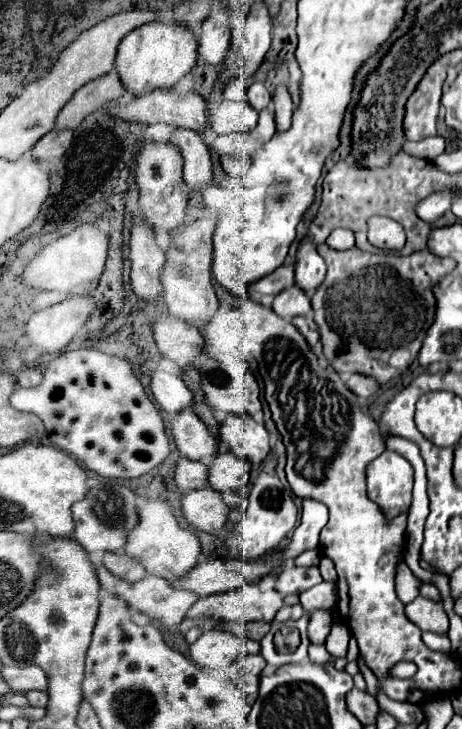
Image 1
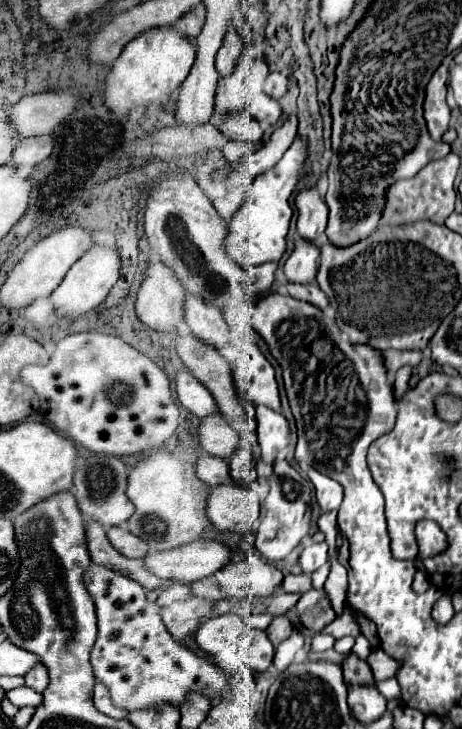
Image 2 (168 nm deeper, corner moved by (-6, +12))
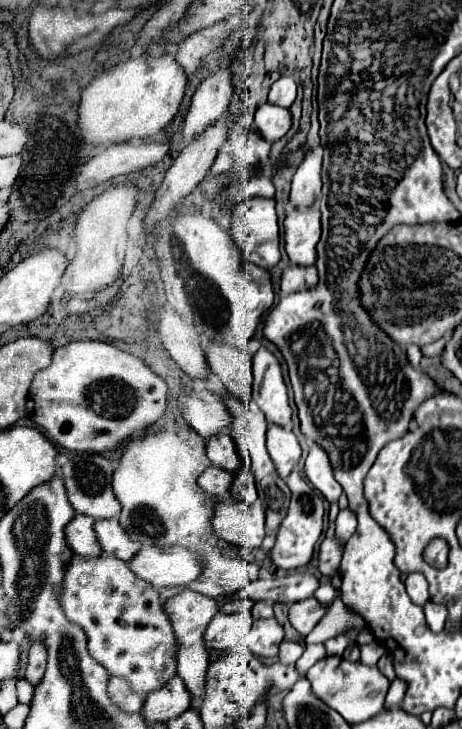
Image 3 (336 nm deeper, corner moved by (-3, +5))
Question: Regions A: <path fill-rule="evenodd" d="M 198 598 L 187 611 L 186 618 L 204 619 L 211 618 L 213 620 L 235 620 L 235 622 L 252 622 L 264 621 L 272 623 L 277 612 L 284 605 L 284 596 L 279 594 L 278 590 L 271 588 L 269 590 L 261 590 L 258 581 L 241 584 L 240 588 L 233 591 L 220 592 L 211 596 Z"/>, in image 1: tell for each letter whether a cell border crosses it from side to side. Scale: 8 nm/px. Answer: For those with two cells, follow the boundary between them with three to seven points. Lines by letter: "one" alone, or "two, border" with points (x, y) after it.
A: one

